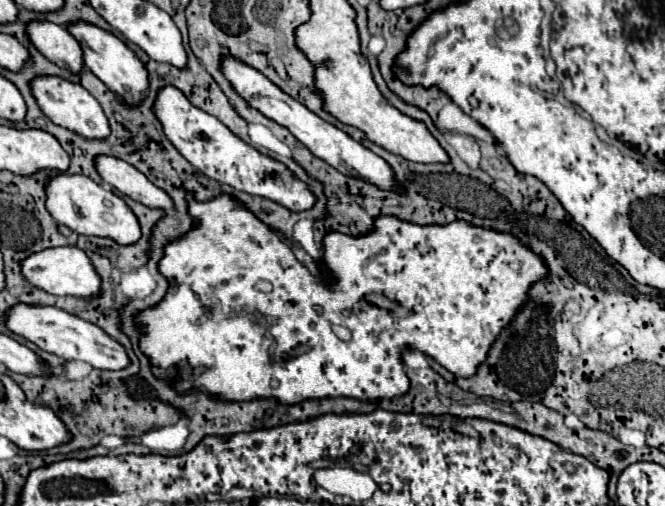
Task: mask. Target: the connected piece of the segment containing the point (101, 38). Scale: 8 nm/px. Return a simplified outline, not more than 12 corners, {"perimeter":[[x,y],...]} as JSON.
{"perimeter":[[64,24],[84,66],[122,102],[140,104],[148,72],[112,32]]}

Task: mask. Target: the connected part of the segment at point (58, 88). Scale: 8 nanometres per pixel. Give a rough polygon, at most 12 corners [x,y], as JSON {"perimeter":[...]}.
{"perimeter":[[62,76],[32,78],[32,96],[58,126],[106,138],[96,98]]}

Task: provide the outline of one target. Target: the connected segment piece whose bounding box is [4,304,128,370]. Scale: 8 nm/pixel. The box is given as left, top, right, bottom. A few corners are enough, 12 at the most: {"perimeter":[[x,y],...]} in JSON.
{"perimeter":[[14,304],[10,332],[64,360],[128,366],[104,330],[52,306]]}

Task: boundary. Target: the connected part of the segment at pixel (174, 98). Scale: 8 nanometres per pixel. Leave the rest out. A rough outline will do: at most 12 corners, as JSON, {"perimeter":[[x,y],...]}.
{"perimeter":[[176,86],[152,106],[166,138],[208,178],[314,204],[284,164],[256,152]]}

